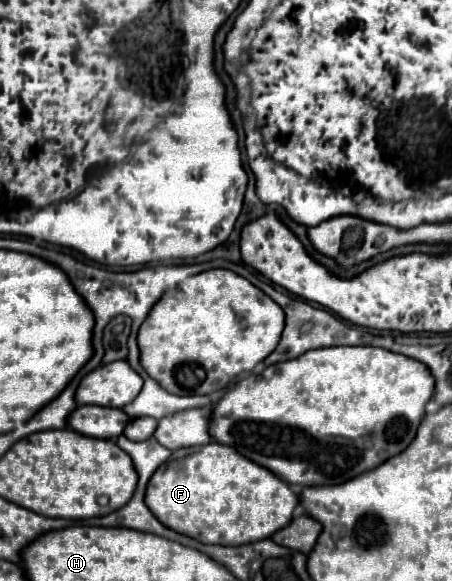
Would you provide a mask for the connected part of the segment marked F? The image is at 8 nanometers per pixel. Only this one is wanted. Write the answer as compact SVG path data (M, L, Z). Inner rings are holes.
M210 442L172 452L146 486L146 506L166 528L202 544L240 546L286 528L298 506L298 494L270 470L238 456L234 448Z

